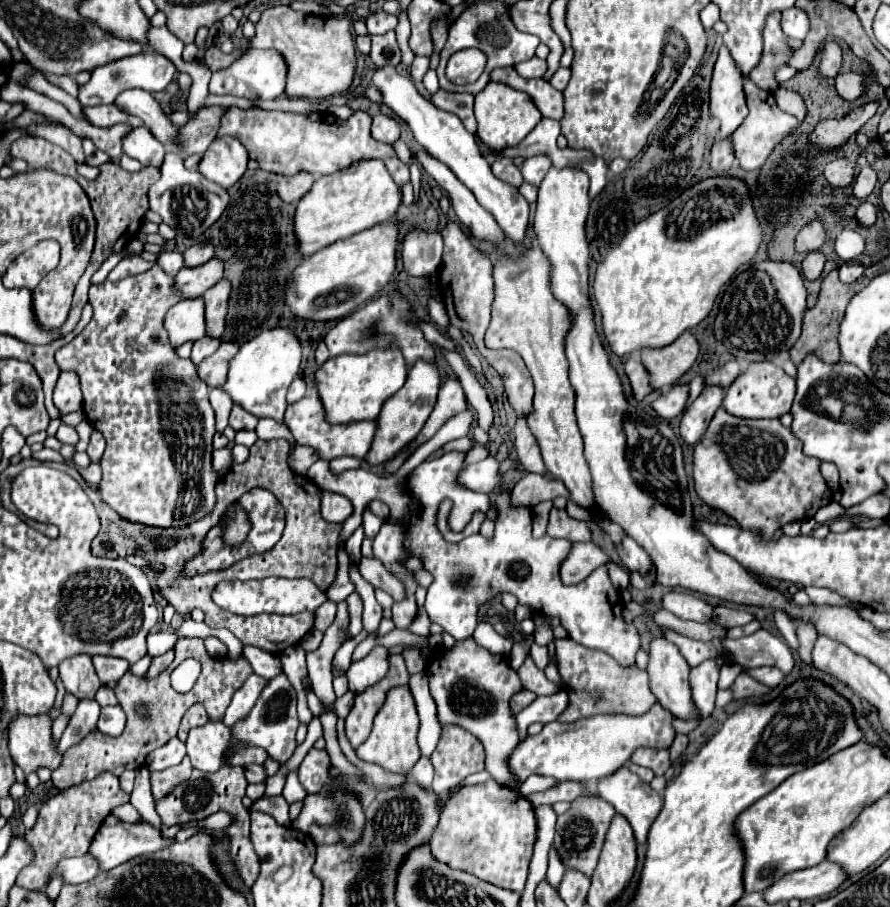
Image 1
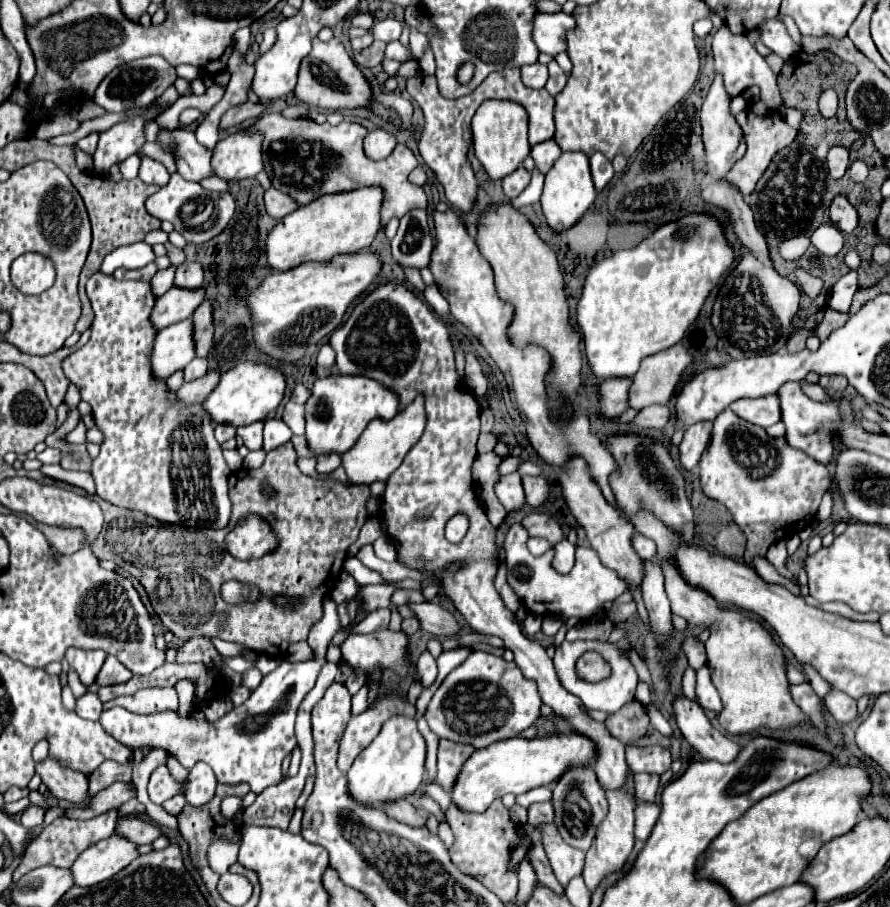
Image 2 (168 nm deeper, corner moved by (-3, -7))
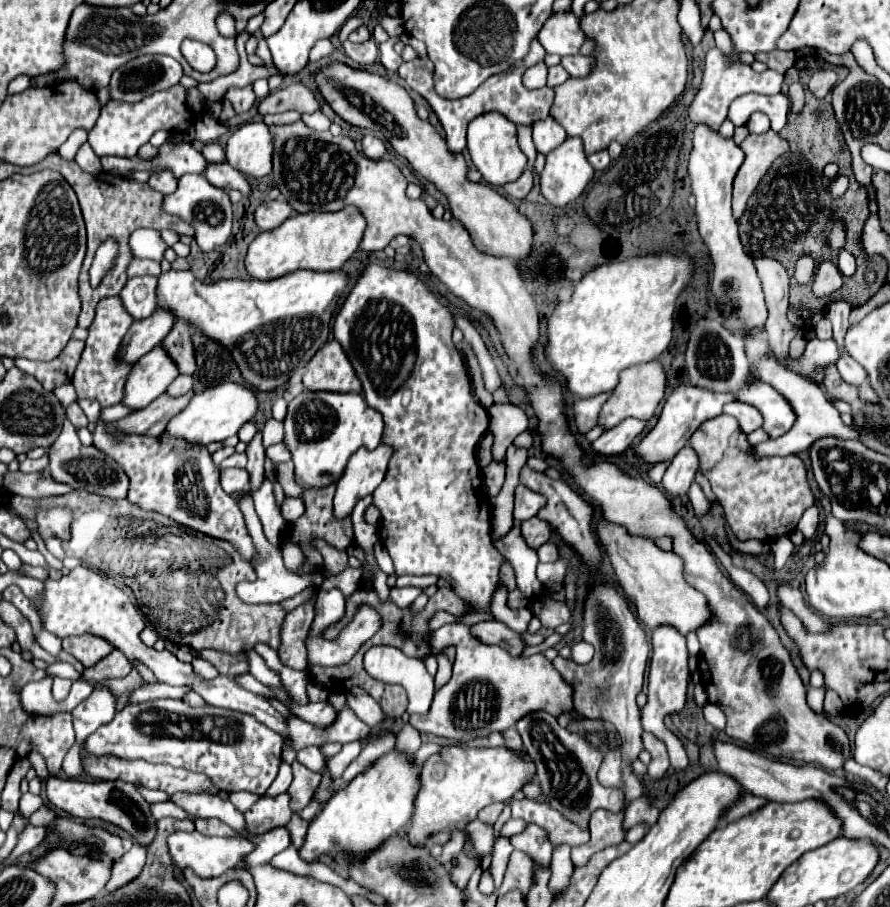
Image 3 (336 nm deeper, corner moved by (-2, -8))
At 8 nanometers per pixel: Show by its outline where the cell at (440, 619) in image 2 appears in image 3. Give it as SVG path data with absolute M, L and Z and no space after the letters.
M497 619L471 625L471 635L487 645L499 645L499 647L507 649L507 653L511 653L513 657L519 657L525 649L525 643L519 637L519 633L511 631L505 623L497 621Z

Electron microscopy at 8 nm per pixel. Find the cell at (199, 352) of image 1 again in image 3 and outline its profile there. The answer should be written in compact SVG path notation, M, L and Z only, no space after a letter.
M179 375L179 377L169 385L167 393L173 395L173 397L177 397L177 395L183 395L183 393L187 393L187 391L191 391L191 389L193 389L193 375Z

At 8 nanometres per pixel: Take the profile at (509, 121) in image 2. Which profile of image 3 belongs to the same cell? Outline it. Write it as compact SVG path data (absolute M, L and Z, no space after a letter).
M483 113L471 121L467 129L467 151L473 165L489 185L505 185L509 181L515 181L527 165L527 157L517 143L517 125L503 113Z

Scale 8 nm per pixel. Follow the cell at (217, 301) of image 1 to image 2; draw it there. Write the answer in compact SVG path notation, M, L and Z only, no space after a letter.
M202 302L194 314L192 314L192 324L194 324L194 352L198 358L206 358L208 350L212 346L212 308L210 302Z

